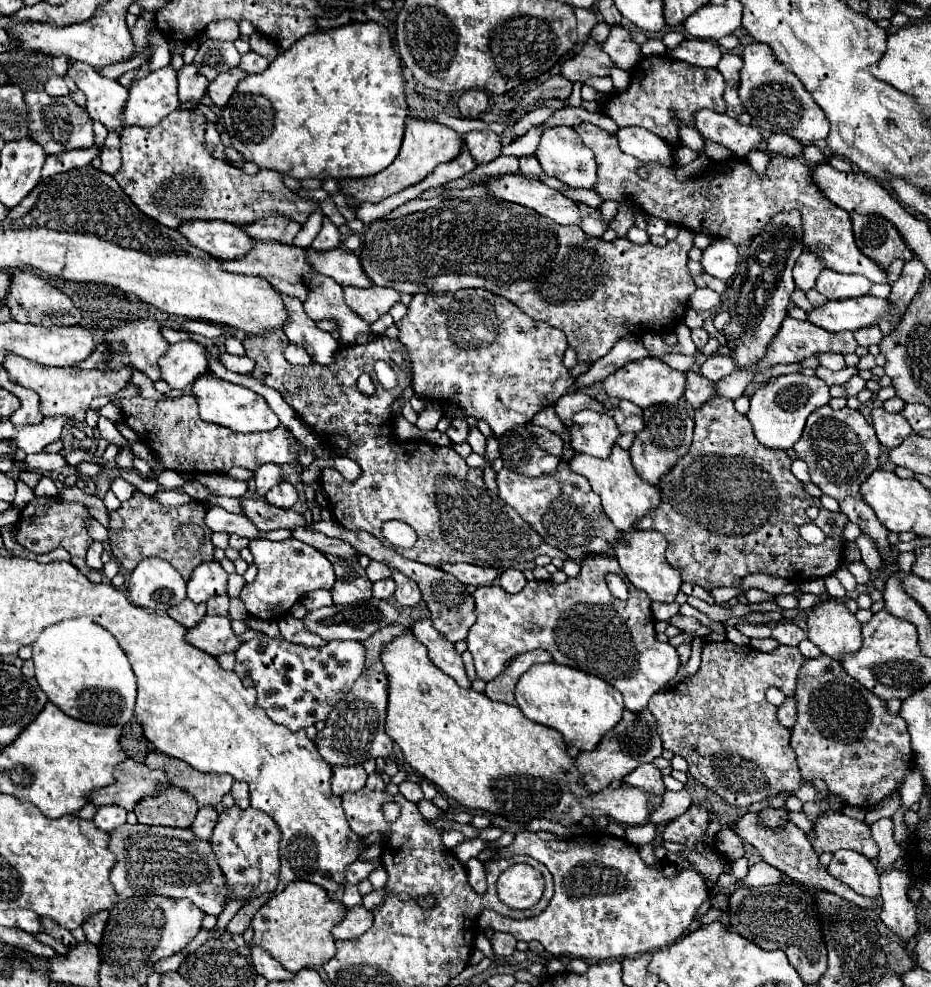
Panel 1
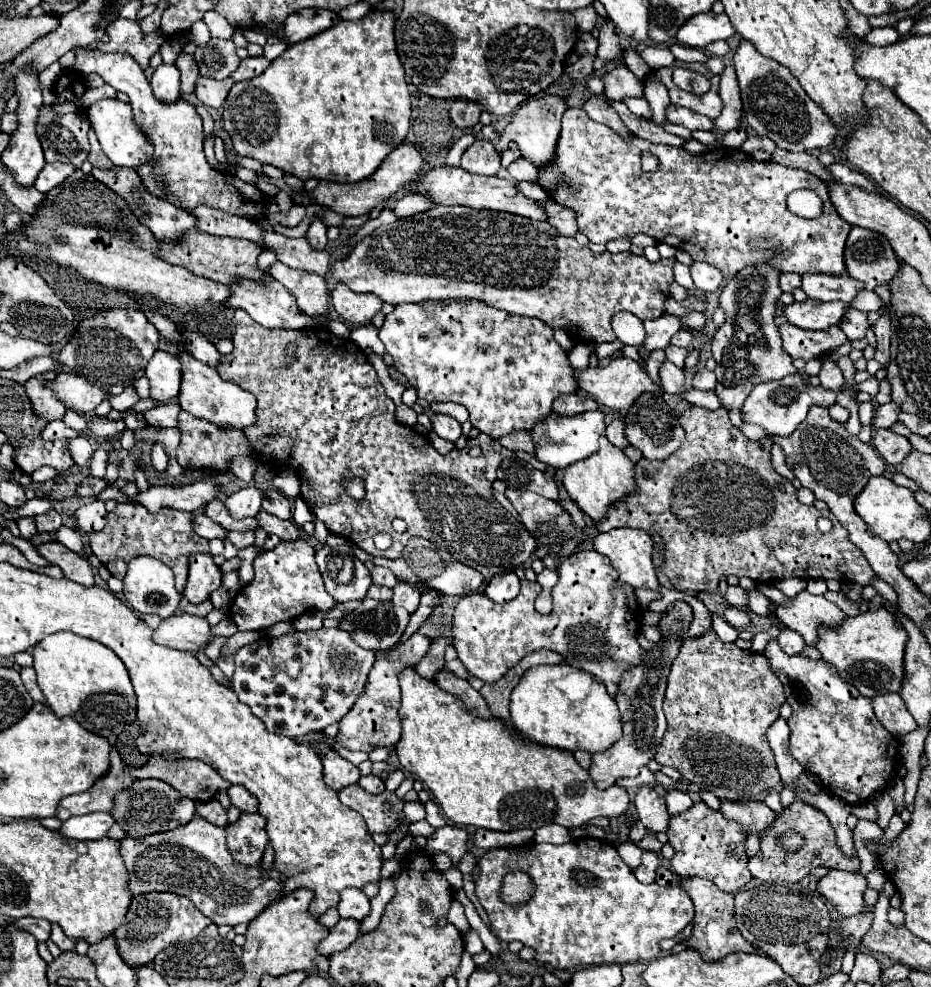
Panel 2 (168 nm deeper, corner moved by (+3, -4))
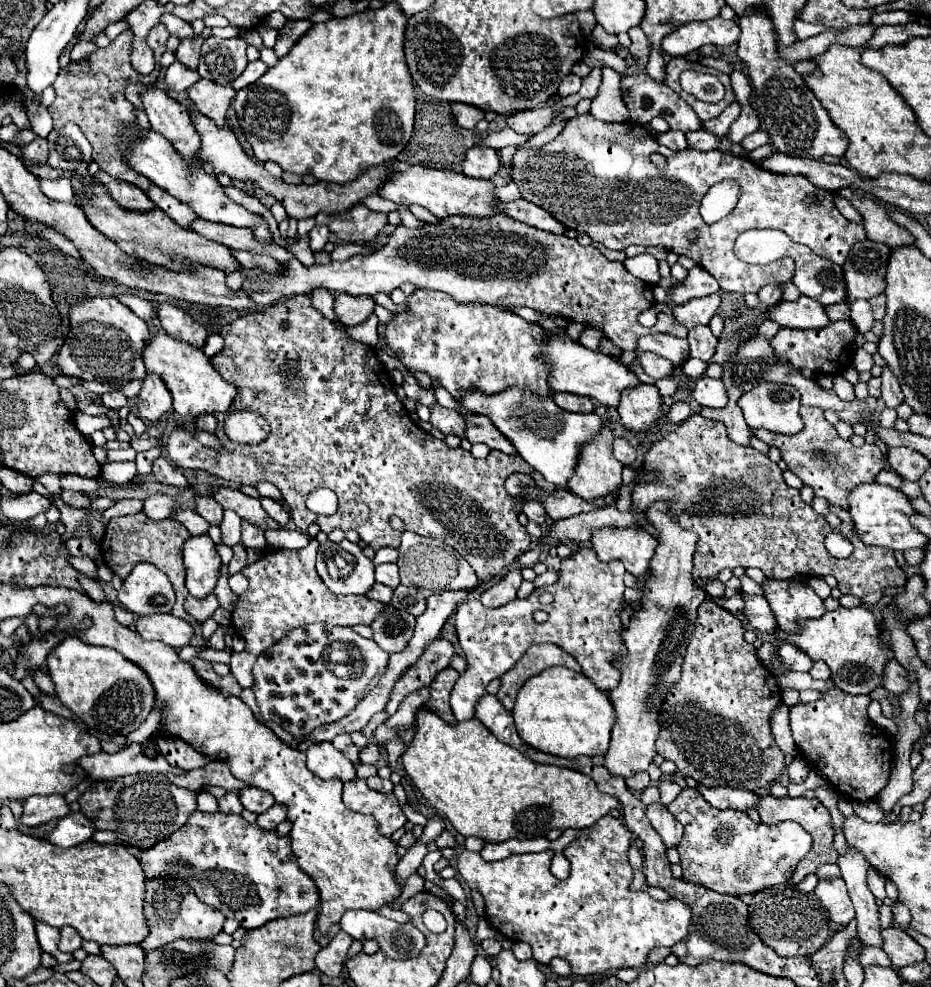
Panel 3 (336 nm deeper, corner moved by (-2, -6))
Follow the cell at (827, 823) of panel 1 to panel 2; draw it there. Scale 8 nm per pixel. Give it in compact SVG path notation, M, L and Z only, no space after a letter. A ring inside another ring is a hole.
M796 800L792 806L788 806L782 814L776 816L774 826L762 836L758 854L754 858L750 858L750 862L748 862L752 876L760 878L764 882L800 882L806 874L810 874L814 868L820 868L820 866L856 872L860 868L860 860L858 858L846 858L846 854L842 854L838 850L836 834L834 834L834 828L830 826L830 820L820 810L816 810L814 806L808 806L800 800ZM786 832L802 834L804 846L798 852L786 852L780 846L780 838Z

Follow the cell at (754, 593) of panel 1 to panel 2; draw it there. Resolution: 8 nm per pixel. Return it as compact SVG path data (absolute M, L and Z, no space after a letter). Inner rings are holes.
M730 586L726 592L726 600L736 608L748 610L748 590L744 590L742 586Z

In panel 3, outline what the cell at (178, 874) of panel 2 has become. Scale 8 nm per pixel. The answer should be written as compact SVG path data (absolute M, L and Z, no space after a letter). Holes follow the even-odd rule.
M195 810L193 816L187 820L187 824L181 826L175 834L155 844L153 848L143 850L139 862L147 878L157 878L161 874L171 874L171 876L181 874L183 880L191 884L199 900L221 910L225 918L237 920L239 926L245 930L261 928L263 924L275 918L303 914L319 906L319 892L315 882L299 868L297 860L293 858L291 838L279 836L275 830L263 830L259 828L259 824L249 824L239 814L223 814L223 812L207 814Z

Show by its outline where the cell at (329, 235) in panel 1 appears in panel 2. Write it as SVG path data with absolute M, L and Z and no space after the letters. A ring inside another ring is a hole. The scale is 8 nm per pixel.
M314 220L308 228L308 234L306 234L306 240L310 242L310 246L314 250L324 250L326 244L328 244L328 236L326 236L326 224L322 220Z

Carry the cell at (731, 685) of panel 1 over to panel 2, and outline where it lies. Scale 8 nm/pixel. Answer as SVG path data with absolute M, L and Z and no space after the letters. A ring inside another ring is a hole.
M714 630L700 638L688 640L680 646L680 654L670 670L664 696L668 730L654 758L662 766L674 766L682 778L712 792L720 800L762 802L766 794L780 784L778 766L766 740L766 730L778 718L778 710L784 702L782 682L770 670L770 662L764 654L740 650L736 644L724 644Z

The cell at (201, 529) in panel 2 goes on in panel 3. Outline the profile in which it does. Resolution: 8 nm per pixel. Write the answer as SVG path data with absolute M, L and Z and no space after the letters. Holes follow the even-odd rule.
M175 510L175 512L171 512L169 518L173 518L179 524L183 524L193 536L195 534L207 534L209 524L195 510Z

